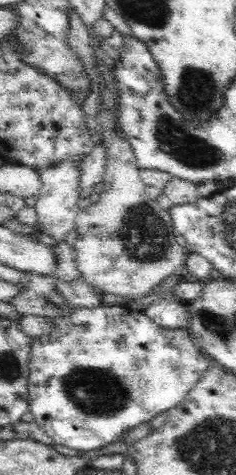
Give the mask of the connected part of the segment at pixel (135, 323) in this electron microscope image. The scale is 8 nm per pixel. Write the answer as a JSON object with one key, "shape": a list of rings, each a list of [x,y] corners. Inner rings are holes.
{"shape":[[[124,306],[71,307],[71,309],[67,309],[67,313],[60,314],[59,317],[45,317],[44,319],[47,320],[47,333],[43,333],[39,337],[33,337],[29,347],[29,375],[27,381],[28,411],[31,412],[32,421],[37,423],[53,439],[54,444],[65,445],[65,447],[77,449],[79,452],[93,451],[93,449],[100,449],[106,445],[111,445],[111,443],[121,438],[122,433],[131,431],[131,429],[135,429],[135,427],[151,421],[159,413],[165,413],[165,411],[185,401],[187,393],[195,387],[195,384],[205,373],[211,361],[194,344],[187,327],[167,329],[151,321],[151,318],[147,317],[145,312],[138,312]]]}

